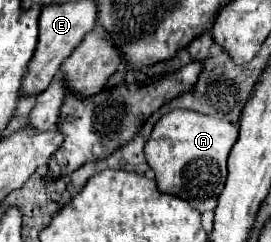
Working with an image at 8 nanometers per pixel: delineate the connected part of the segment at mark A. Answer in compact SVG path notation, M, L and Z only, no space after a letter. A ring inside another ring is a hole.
M174 109L154 125L152 135L144 147L144 155L156 173L158 189L182 199L188 197L188 203L202 213L216 207L218 193L226 181L226 159L236 139L238 127L226 119L188 109Z

